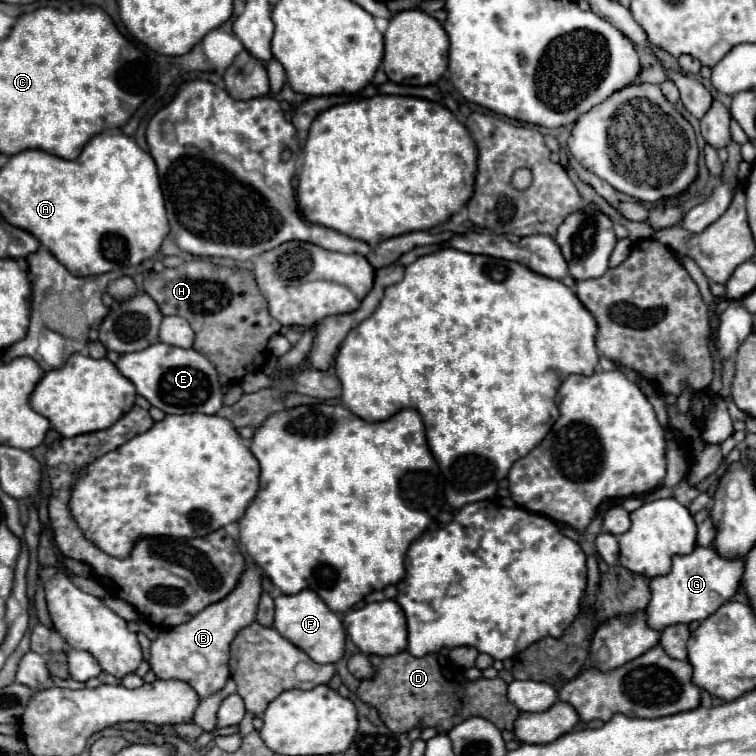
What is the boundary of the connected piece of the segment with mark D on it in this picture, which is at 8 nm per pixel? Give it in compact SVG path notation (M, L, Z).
M402 651L392 657L372 655L370 661L376 667L376 677L360 681L358 697L374 705L388 729L394 733L408 733L414 727L436 727L440 731L450 731L456 723L466 721L468 717L484 717L492 721L500 731L510 731L520 713L506 699L506 681L500 677L492 679L490 695L488 691L480 691L484 681L472 683L464 679L464 687L460 687L458 677L450 675L450 667L440 655L430 653L426 657L412 657L408 651Z

